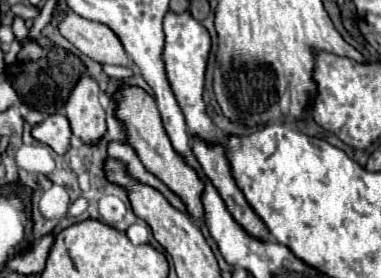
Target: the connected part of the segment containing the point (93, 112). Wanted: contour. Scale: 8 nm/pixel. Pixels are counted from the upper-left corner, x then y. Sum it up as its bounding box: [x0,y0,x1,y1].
[65,74,105,142]

